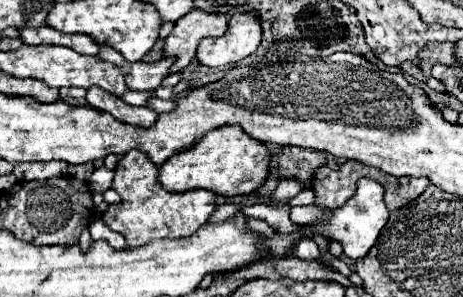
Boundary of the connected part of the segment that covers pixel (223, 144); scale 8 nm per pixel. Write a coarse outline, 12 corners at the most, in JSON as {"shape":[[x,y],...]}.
{"shape":[[238,125],[208,131],[158,167],[172,193],[258,191],[268,147]]}

